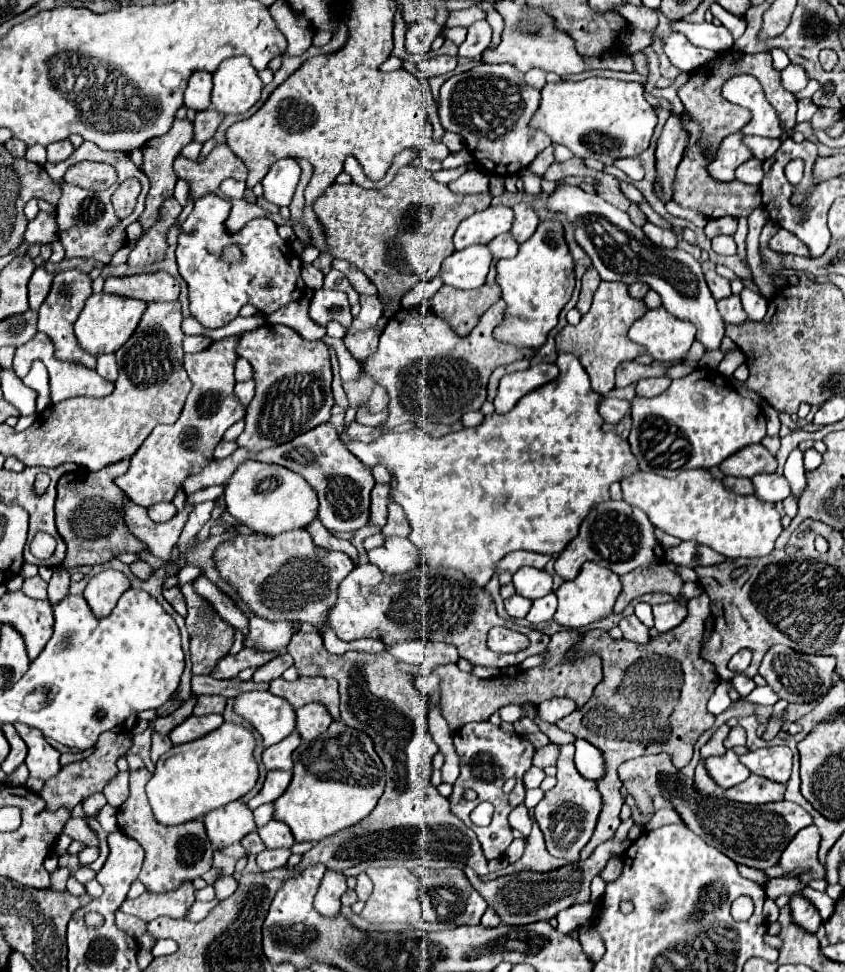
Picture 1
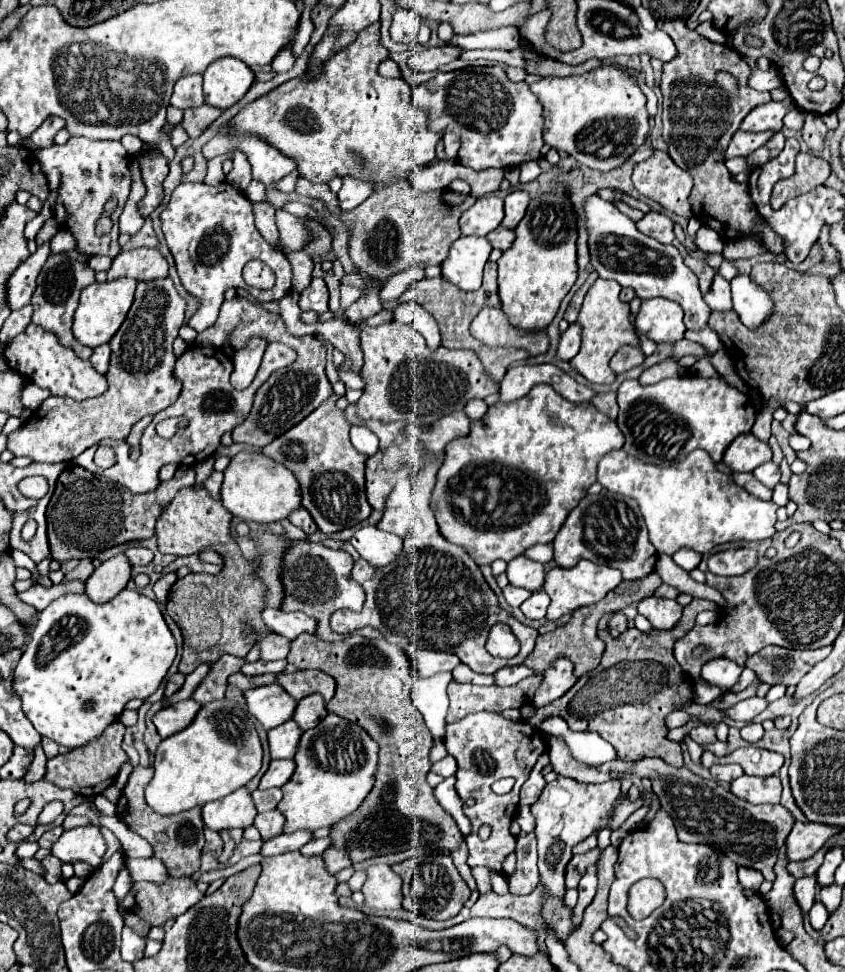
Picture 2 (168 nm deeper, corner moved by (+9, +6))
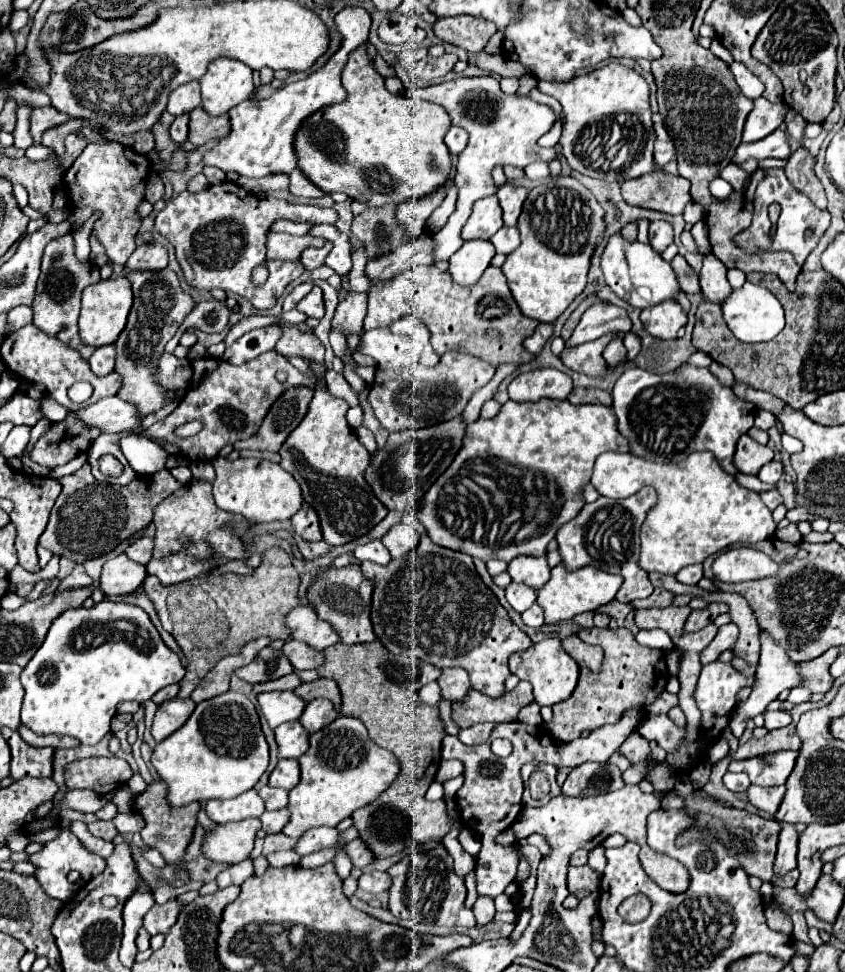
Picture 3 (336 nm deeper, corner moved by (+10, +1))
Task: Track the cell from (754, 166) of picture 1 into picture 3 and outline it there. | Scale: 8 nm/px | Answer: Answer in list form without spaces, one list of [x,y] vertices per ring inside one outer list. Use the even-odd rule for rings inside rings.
[[[729,164],[721,174],[723,180],[727,180],[733,186],[733,192],[743,192],[745,190],[745,182],[747,182],[747,172],[743,172],[737,164]]]

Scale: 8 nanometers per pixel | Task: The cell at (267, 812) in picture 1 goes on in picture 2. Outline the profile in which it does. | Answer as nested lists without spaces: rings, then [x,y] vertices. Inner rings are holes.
[[[268,789],[268,791],[252,791],[252,801],[254,801],[254,807],[256,811],[270,811],[270,809],[276,809],[278,801],[282,799],[282,791],[280,789]]]

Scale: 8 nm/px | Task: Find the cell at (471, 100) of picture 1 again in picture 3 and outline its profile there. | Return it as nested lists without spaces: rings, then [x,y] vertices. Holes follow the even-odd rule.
[[[491,76],[489,78],[457,78],[445,84],[429,86],[429,88],[411,88],[407,96],[429,100],[443,106],[451,116],[451,124],[461,126],[469,132],[469,142],[467,142],[467,148],[459,154],[457,174],[453,180],[459,188],[457,210],[449,216],[447,224],[435,234],[435,260],[449,260],[449,256],[463,246],[463,240],[459,234],[461,234],[461,226],[467,222],[471,214],[473,202],[497,192],[497,186],[491,178],[491,170],[495,164],[501,164],[501,166],[511,164],[517,168],[525,168],[527,164],[537,160],[551,162],[557,158],[555,148],[541,148],[537,144],[537,140],[551,130],[557,116],[549,106],[537,104],[531,98],[503,94],[499,88],[499,82]]]

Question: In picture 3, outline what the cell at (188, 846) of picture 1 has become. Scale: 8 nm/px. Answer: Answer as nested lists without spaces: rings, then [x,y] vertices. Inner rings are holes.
[[[153,782],[147,786],[147,790],[137,798],[135,812],[139,812],[145,820],[145,828],[141,830],[141,838],[147,846],[159,850],[167,864],[177,864],[183,858],[183,852],[193,836],[193,828],[197,824],[197,812],[199,802],[191,802],[187,806],[175,808],[167,802],[167,784],[165,782]]]

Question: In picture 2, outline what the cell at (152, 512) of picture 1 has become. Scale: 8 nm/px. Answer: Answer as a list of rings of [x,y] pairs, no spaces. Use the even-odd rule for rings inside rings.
[[[328,399],[304,421],[260,449],[262,455],[274,459],[296,475],[302,485],[302,507],[308,509],[318,529],[326,535],[362,523],[372,511],[364,491],[366,457],[352,447],[348,431],[350,425],[344,419],[344,413],[334,407],[334,399]]]

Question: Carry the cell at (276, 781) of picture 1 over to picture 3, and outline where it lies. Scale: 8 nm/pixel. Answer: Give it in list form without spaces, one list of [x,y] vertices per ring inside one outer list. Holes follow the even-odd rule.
[[[279,760],[277,768],[269,776],[269,786],[279,786],[285,790],[291,790],[295,784],[299,784],[299,762],[297,760]]]

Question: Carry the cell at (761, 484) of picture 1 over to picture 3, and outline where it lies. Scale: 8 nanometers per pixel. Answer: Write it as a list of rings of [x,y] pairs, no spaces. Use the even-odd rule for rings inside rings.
[[[771,460],[769,464],[765,464],[765,466],[759,470],[757,476],[759,476],[763,482],[767,482],[767,484],[775,484],[775,482],[779,482],[781,474],[783,474],[783,464]]]

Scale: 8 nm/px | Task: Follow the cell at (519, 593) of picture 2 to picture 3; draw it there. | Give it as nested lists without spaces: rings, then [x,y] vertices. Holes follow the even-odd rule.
[[[511,582],[507,588],[505,588],[505,594],[507,594],[507,602],[513,606],[513,610],[517,612],[525,612],[529,606],[535,604],[537,600],[537,594],[531,586],[525,586],[525,584],[517,584],[517,582]]]

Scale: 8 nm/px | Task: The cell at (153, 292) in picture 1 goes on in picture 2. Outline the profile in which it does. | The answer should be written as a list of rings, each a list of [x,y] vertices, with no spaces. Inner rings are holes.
[[[134,249],[114,257],[108,269],[108,281],[132,277],[136,281],[154,281],[168,277],[168,263],[158,249]]]

